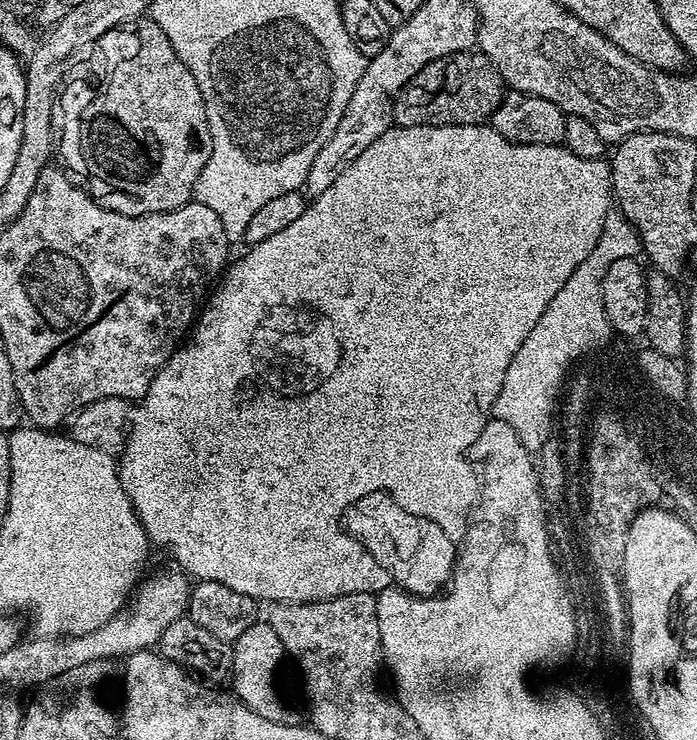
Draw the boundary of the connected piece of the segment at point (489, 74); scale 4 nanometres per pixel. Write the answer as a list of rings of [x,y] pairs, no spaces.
[[[479,50],[459,52],[430,62],[396,96],[393,121],[401,128],[415,124],[482,124],[491,121],[506,91],[504,79]]]

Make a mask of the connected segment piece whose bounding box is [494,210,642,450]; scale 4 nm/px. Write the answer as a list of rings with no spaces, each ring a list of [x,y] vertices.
[[[619,210],[609,211],[599,247],[590,250],[586,262],[582,262],[582,266],[578,266],[574,270],[574,274],[570,274],[570,278],[566,278],[562,290],[558,290],[558,294],[554,294],[554,298],[550,298],[550,306],[546,306],[546,310],[542,310],[542,318],[538,318],[534,330],[530,330],[530,334],[526,334],[526,342],[522,342],[522,346],[518,346],[518,354],[514,358],[510,358],[510,367],[506,369],[506,378],[502,378],[502,390],[498,390],[494,416],[495,419],[506,422],[515,430],[522,446],[532,445],[541,450],[547,449],[550,435],[545,432],[544,428],[548,428],[548,408],[552,408],[552,392],[556,392],[556,380],[560,380],[560,372],[564,372],[564,364],[568,364],[568,360],[572,360],[572,356],[576,356],[576,352],[584,352],[584,349],[592,348],[592,345],[604,343],[604,338],[610,330],[605,327],[605,323],[608,321],[604,309],[603,289],[606,270],[610,270],[610,265],[618,262],[618,258],[639,257],[641,252],[640,237],[637,236],[634,225]]]

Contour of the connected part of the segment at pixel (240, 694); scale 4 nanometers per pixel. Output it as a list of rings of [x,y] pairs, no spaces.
[[[266,622],[251,624],[231,645],[232,666],[230,669],[231,691],[247,708],[254,710],[267,720],[283,721],[284,704],[280,701],[280,692],[276,689],[276,675],[280,672],[280,663],[286,660],[286,653],[278,634]]]

